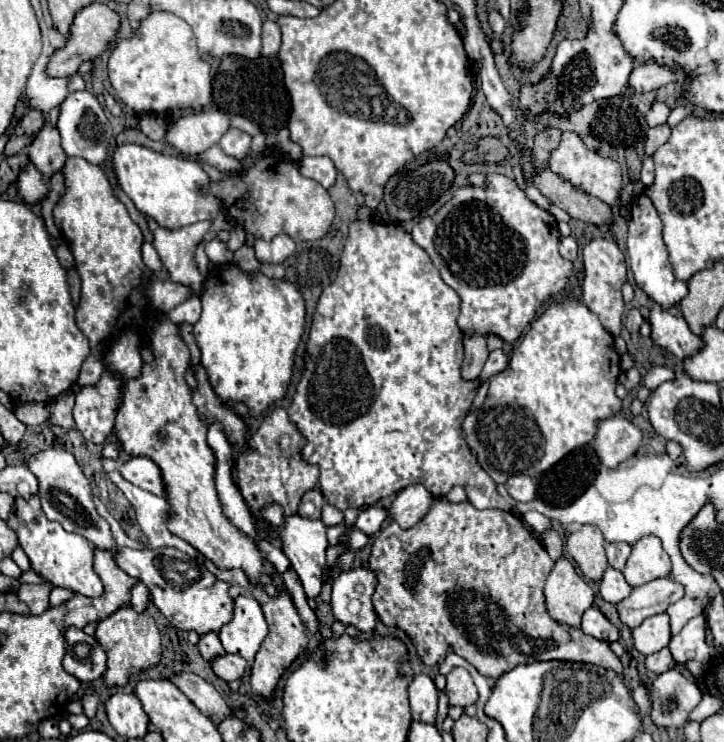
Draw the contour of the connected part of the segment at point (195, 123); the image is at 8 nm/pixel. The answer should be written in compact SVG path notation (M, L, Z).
M220 110L180 116L166 130L166 142L182 154L202 154L218 144L228 128L228 114Z

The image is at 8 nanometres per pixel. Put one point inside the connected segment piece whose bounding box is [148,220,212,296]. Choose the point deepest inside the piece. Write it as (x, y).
(176, 248)

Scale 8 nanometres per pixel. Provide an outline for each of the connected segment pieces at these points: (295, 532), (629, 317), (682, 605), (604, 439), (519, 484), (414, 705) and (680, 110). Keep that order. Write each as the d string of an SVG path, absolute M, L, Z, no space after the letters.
M272 504L268 508L262 510L262 518L268 520L270 524L284 524L282 532L280 532L280 540L282 540L282 550L288 556L290 564L294 566L294 570L300 576L300 582L304 586L304 592L308 598L318 598L320 588L322 588L322 580L320 576L324 576L324 560L326 560L326 550L328 550L328 540L326 540L326 528L320 520L308 520L308 518L300 518L298 514L284 518L282 508L278 504Z
M630 308L628 312L626 312L626 318L624 318L624 328L630 332L630 334L638 334L638 328L640 328L640 324L642 324L642 314L640 314L640 310L638 308Z
M686 596L682 600L670 604L668 610L666 610L666 614L670 616L672 634L676 634L690 618L702 614L702 610L704 610L704 604L700 600L692 600L692 598L686 598Z
M612 416L612 418L602 420L598 424L598 434L594 438L594 450L596 450L602 466L616 468L620 462L624 462L624 460L628 460L628 458L632 458L636 454L640 442L642 442L642 432L628 418Z
M524 474L510 476L506 482L506 488L508 488L508 494L518 502L530 502L536 496L536 486L534 486L532 478L524 476Z
M416 674L412 678L412 684L408 686L408 700L410 700L410 710L414 720L434 722L438 692L430 676Z
M678 102L674 108L672 108L672 112L670 112L670 118L668 118L668 124L670 126L676 126L680 120L684 120L688 114L692 114L692 106L688 106L688 104L682 104L682 102Z

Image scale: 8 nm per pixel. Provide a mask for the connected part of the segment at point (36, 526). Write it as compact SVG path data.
M32 496L30 500L16 498L10 518L8 518L8 526L16 532L18 544L30 558L30 568L34 572L38 572L46 582L66 588L70 592L88 596L88 598L102 596L102 582L96 576L96 572L92 570L92 558L94 558L92 544L88 540L84 540L84 536L80 536L80 534L66 532L60 526L60 522L48 520L40 508L38 496Z

